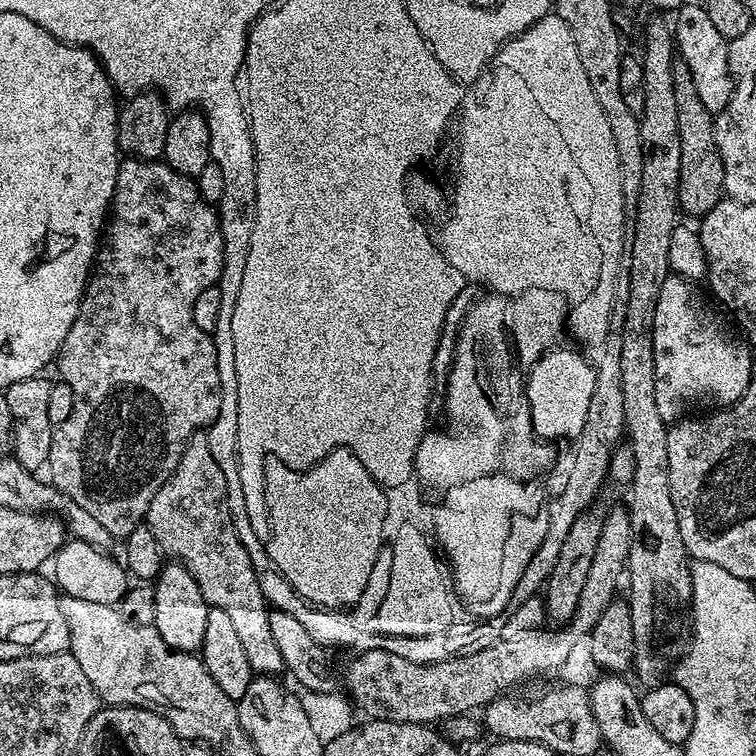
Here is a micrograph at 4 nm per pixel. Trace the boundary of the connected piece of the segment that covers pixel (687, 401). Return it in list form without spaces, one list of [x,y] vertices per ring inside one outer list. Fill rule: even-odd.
[[[670,274],[666,282],[662,282],[658,310],[654,310],[654,398],[658,402],[658,414],[662,414],[665,422],[681,419],[685,414],[699,409],[696,408],[699,404],[704,410],[713,406],[737,404],[744,397],[748,383],[754,378],[753,353],[747,343],[724,325],[723,318],[704,301],[703,294],[696,288],[699,287],[693,281]]]

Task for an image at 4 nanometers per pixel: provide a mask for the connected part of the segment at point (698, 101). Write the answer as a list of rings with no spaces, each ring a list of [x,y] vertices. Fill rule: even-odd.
[[[679,58],[674,62],[674,99],[678,106],[678,138],[682,142],[682,174],[680,175],[680,210],[688,212],[695,218],[702,218],[720,201],[725,199],[724,171],[722,170],[722,154],[718,154],[718,142],[716,141],[716,122],[714,113],[706,110],[702,98],[698,98],[698,90],[694,86],[694,78],[690,78],[690,66]]]

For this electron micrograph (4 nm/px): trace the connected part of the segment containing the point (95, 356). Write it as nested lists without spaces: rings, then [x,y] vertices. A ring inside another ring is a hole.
[[[121,159],[110,215],[107,217],[102,239],[96,249],[96,258],[88,277],[88,284],[84,288],[84,297],[80,299],[80,309],[74,318],[74,326],[70,326],[70,334],[66,334],[58,353],[59,379],[68,384],[70,390],[74,390],[74,410],[70,410],[70,420],[53,427],[46,465],[51,484],[68,498],[78,502],[78,506],[82,506],[86,514],[102,522],[102,526],[106,526],[106,530],[113,538],[127,538],[134,529],[145,523],[154,494],[158,494],[160,487],[172,477],[172,471],[178,466],[188,441],[201,430],[207,429],[208,425],[214,422],[214,418],[218,418],[218,410],[222,406],[218,354],[211,335],[199,329],[194,322],[194,302],[202,291],[212,285],[219,285],[223,265],[224,246],[220,217],[217,209],[200,193],[195,179],[176,172],[169,164],[160,160]],[[78,420],[96,420],[96,424],[76,425]]]

